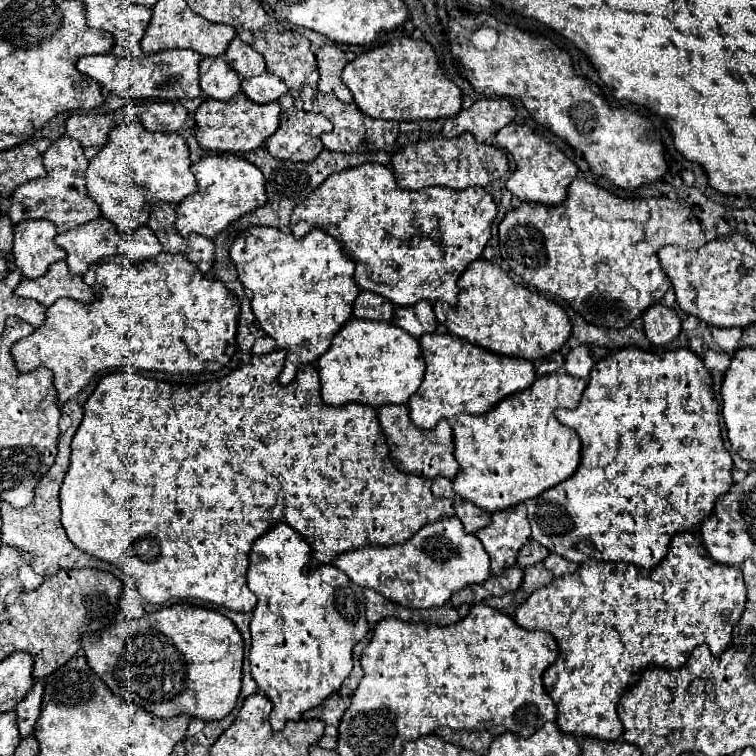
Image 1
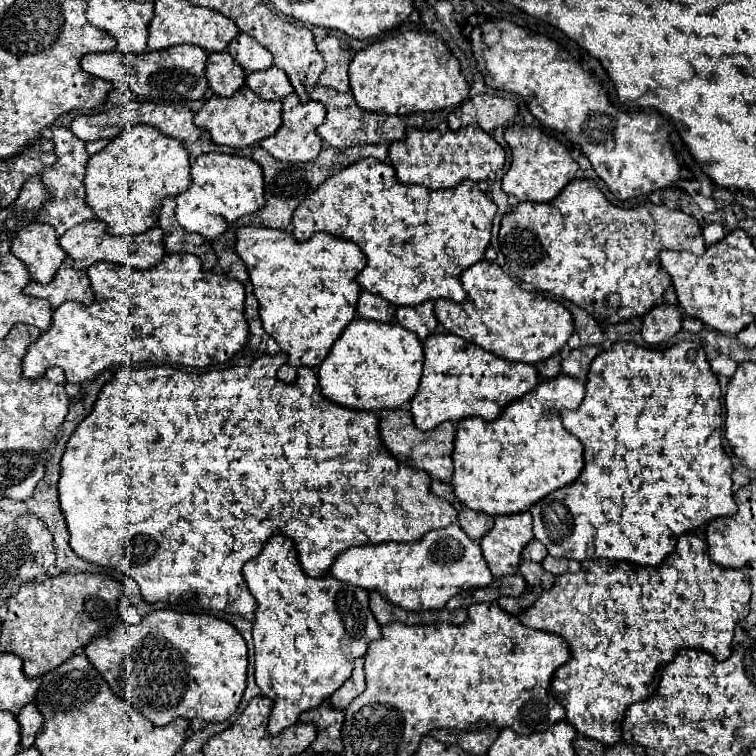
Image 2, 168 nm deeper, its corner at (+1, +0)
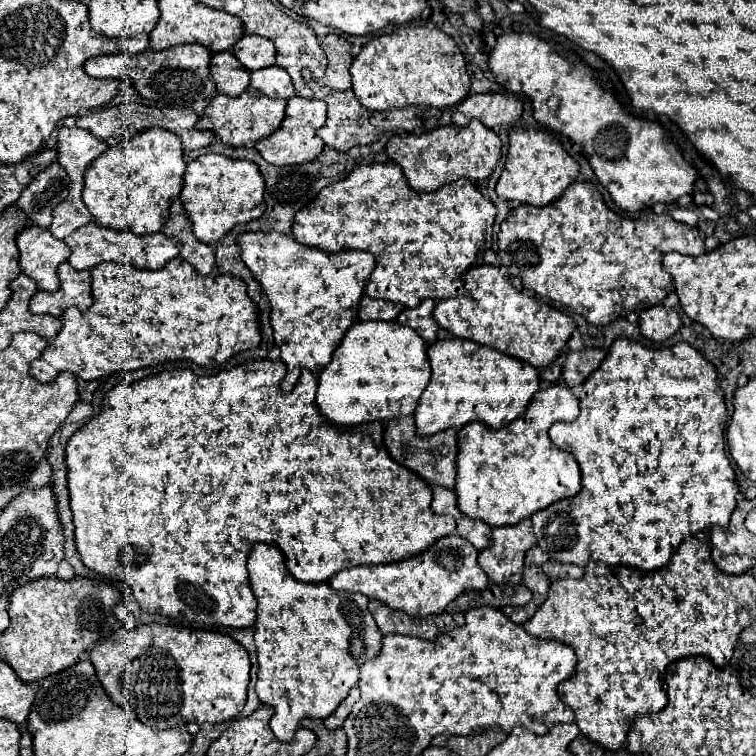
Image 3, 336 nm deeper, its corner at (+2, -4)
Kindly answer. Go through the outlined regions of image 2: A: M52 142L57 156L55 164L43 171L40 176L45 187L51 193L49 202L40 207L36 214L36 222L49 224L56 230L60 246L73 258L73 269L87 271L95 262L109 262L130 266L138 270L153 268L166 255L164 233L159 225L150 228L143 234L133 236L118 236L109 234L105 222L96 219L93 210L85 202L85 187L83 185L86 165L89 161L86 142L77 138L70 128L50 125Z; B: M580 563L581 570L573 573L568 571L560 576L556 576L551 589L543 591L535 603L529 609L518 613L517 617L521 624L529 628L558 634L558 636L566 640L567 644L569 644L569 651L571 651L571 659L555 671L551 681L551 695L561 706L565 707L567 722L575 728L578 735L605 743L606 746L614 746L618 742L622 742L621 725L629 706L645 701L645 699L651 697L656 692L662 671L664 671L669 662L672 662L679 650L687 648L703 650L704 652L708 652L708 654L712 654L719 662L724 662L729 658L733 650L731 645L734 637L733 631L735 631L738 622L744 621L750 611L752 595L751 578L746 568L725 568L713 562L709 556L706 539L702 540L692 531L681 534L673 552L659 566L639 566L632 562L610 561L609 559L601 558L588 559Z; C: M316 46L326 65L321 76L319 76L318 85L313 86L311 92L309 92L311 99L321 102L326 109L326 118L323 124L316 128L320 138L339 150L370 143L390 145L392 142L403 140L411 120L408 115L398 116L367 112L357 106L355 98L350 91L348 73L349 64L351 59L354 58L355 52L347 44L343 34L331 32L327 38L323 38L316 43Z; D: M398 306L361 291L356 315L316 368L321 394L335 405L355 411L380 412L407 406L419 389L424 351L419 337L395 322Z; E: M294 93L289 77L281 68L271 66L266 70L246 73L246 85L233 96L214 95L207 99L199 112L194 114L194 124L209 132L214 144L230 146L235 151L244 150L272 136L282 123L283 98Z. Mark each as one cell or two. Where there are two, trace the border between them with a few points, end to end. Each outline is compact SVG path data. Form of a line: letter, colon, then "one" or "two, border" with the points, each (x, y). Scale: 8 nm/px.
A: two, border (95, 219), (88, 219), (77, 223), (59, 237)
B: one
C: two, border (318, 85), (329, 86), (341, 92), (349, 91)
D: two, border (357, 316), (366, 319), (394, 322)
E: two, border (245, 85), (264, 99), (282, 100)

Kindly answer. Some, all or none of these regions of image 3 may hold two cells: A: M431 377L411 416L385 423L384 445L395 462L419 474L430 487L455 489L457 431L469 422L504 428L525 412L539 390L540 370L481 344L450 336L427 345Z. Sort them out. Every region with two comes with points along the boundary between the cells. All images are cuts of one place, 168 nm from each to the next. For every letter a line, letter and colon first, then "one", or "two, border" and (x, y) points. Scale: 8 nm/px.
A: two, border (413, 415), (415, 431), (419, 435), (432, 435), (437, 431), (451, 427), (457, 430)

